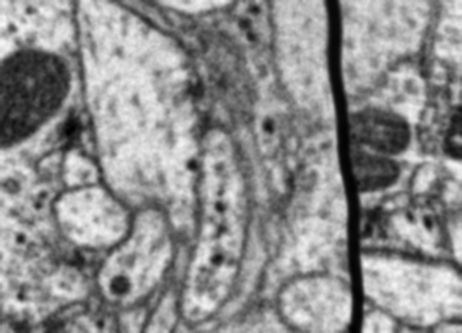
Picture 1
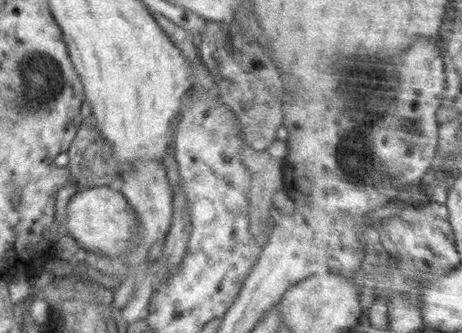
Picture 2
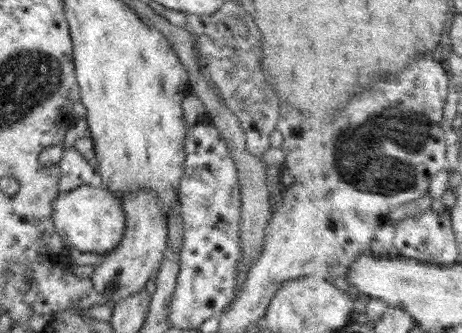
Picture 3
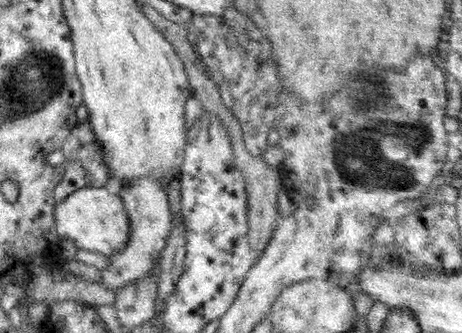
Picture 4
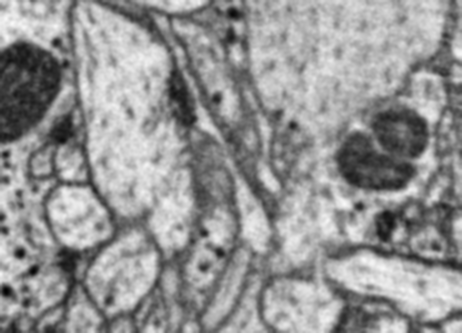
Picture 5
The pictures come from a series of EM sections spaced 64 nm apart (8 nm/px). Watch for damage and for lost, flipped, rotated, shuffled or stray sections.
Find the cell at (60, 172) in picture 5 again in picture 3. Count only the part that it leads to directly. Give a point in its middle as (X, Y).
(75, 172)

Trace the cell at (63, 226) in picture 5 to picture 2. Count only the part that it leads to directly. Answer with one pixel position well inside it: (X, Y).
(100, 217)

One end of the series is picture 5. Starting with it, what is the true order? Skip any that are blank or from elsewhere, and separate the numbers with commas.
5, 1, 3, 4, 2

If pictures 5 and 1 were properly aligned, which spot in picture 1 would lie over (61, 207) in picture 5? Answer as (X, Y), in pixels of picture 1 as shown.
(67, 207)

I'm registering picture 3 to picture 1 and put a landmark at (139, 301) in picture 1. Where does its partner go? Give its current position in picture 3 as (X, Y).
(133, 301)

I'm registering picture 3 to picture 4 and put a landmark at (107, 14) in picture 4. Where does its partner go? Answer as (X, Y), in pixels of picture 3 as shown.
(109, 18)

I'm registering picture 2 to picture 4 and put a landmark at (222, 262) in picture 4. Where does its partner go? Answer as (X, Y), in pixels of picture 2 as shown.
(221, 259)

